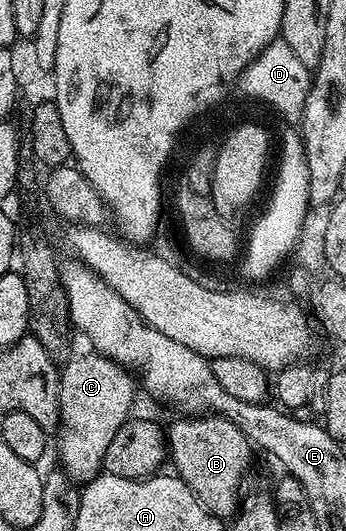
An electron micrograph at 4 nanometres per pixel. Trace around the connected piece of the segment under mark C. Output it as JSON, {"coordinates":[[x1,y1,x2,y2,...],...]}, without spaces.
{"coordinates":[[88,350,85,356,76,356,65,368,58,372,60,381,60,423,54,436,54,448,60,455,59,467,73,482,87,482,101,475,103,469,103,456,106,448,114,439,120,427,127,423,133,415,132,403,136,400,138,384,133,373,122,364,115,364,108,356,101,356,95,350]]}

